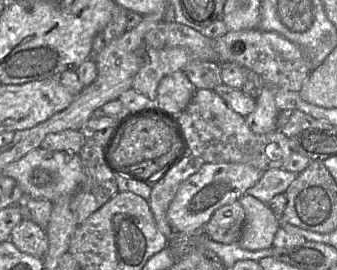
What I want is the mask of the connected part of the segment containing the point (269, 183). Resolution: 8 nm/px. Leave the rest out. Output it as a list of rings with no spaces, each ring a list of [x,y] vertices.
[[[283,168],[267,170],[254,186],[247,189],[245,194],[256,197],[268,205],[275,195],[285,193],[297,176],[297,173]]]

